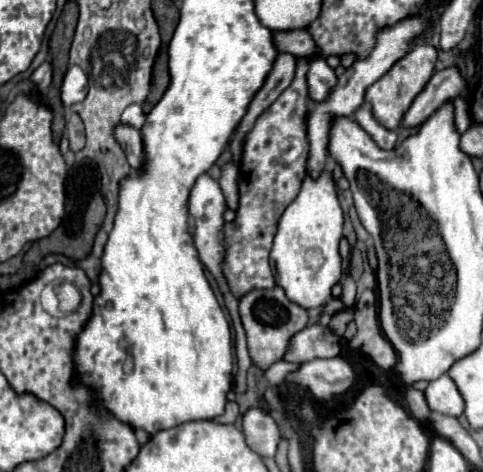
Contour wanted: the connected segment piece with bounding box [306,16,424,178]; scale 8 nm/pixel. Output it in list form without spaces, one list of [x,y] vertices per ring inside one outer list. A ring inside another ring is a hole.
[[[412,16],[400,20],[400,24],[392,26],[392,28],[384,28],[384,32],[380,32],[378,40],[376,40],[376,48],[372,52],[372,56],[368,56],[366,60],[356,60],[340,78],[338,84],[332,88],[332,92],[328,94],[326,100],[318,102],[308,114],[306,114],[306,132],[308,132],[308,142],[310,142],[310,152],[308,152],[308,162],[306,162],[306,174],[312,178],[318,178],[322,170],[326,170],[326,162],[328,162],[328,138],[330,138],[330,126],[336,118],[342,116],[352,116],[362,104],[364,104],[364,96],[370,84],[374,84],[380,76],[384,76],[396,60],[400,60],[408,50],[410,50],[410,42],[424,32],[424,20],[412,20]]]

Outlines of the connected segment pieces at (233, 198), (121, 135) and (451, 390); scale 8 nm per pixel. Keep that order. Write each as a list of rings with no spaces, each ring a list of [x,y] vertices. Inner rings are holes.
[[[228,164],[222,168],[222,176],[220,176],[220,186],[222,192],[226,196],[228,208],[236,210],[238,208],[238,166],[236,164]]]
[[[116,124],[114,126],[114,138],[122,146],[128,164],[132,170],[140,170],[140,160],[142,160],[142,140],[140,140],[140,130],[136,130],[130,124]]]
[[[448,374],[440,376],[438,380],[432,380],[424,390],[424,396],[432,412],[440,412],[456,418],[464,412],[464,400]]]

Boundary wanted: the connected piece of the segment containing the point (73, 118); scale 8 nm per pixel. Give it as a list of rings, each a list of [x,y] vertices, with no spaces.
[[[68,114],[66,134],[68,134],[68,140],[70,140],[72,152],[78,152],[78,150],[84,148],[84,126],[82,126],[82,120],[76,114]]]

